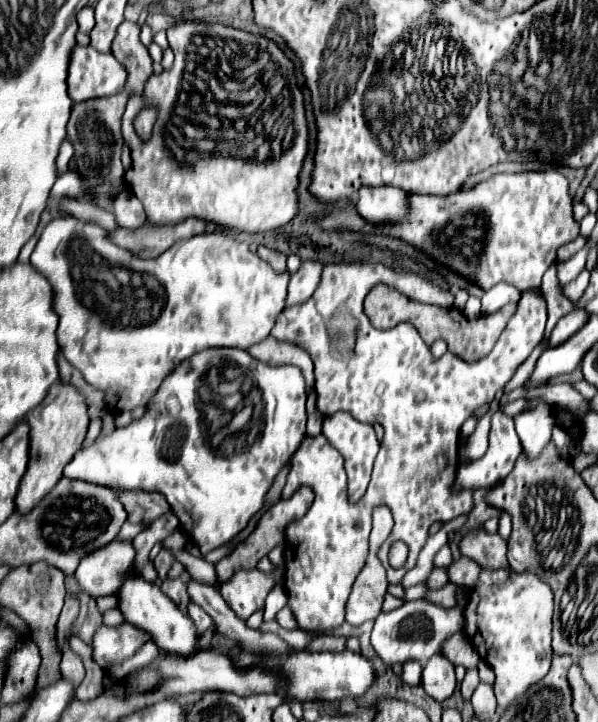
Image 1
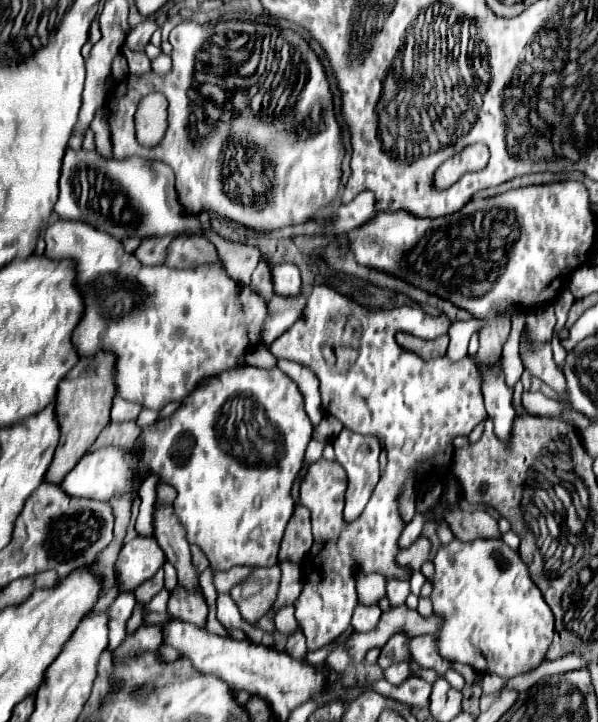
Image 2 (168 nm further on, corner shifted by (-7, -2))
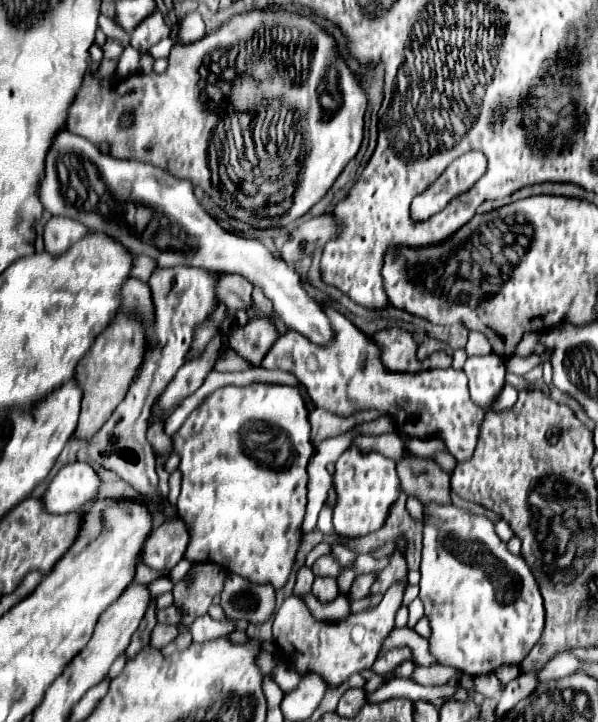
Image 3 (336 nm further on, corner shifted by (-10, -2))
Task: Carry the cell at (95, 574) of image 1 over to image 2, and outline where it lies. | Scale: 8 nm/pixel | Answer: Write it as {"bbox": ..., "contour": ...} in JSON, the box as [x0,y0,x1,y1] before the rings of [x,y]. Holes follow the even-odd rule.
{"bbox":[117,537,165,591],"contour":[[[135,537],[125,543],[117,557],[117,585],[121,591],[133,591],[143,581],[151,579],[165,563],[165,553],[153,537]]]}

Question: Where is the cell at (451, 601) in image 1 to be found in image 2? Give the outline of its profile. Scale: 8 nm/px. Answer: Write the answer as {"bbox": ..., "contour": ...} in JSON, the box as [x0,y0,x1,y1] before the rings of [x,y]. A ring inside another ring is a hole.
{"bbox":[411,633,451,675],"contour":[[[435,633],[415,637],[411,641],[411,655],[413,655],[413,661],[417,661],[423,667],[435,669],[439,675],[445,675],[451,669],[451,661],[443,661],[439,653],[435,653]]]}

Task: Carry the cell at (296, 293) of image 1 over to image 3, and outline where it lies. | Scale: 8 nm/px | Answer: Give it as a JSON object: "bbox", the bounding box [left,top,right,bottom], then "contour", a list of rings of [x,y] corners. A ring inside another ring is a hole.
{"bbox":[230,317,278,365],"contour":[[[270,317],[250,319],[244,327],[230,335],[230,349],[234,349],[250,365],[260,365],[272,343],[278,339],[278,331]]]}

